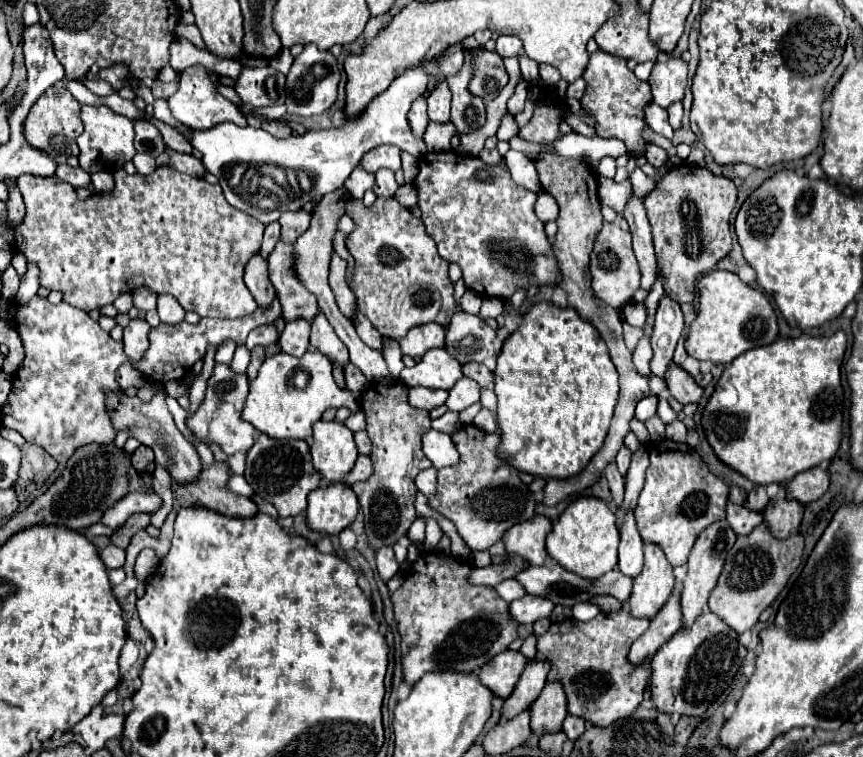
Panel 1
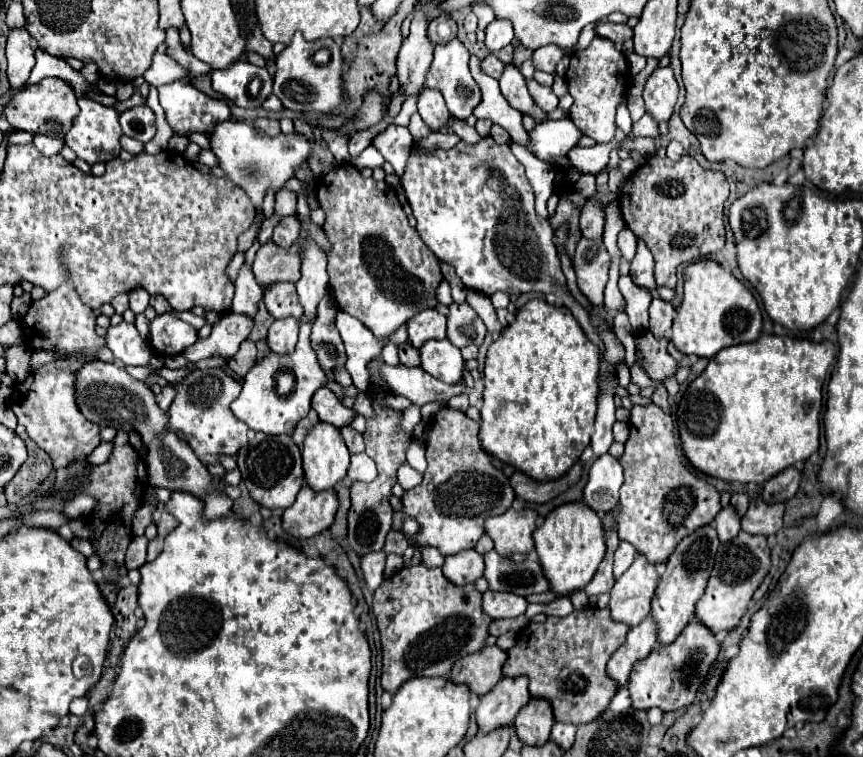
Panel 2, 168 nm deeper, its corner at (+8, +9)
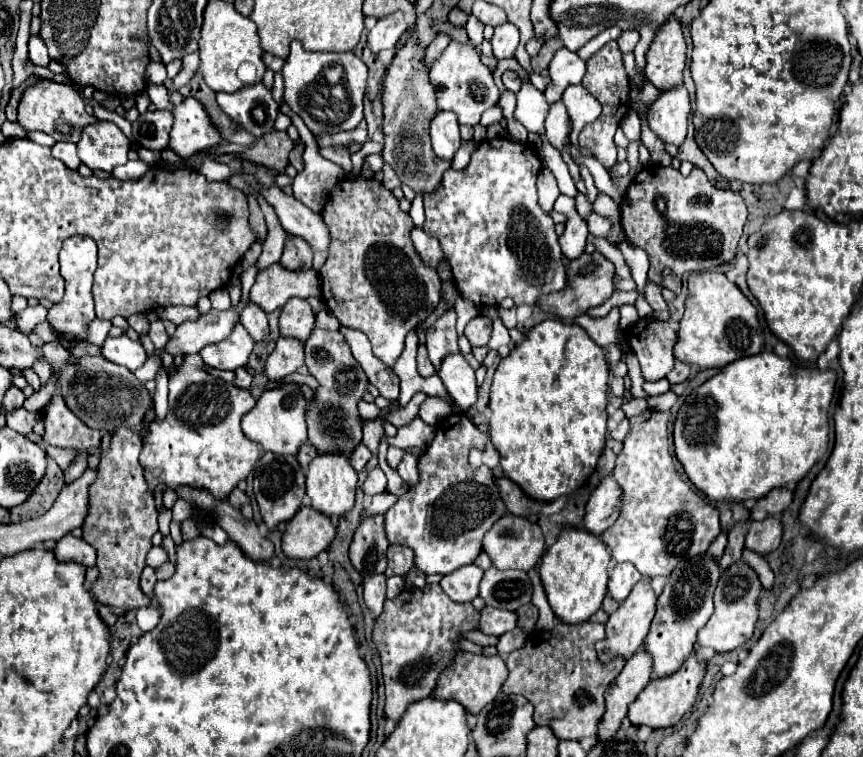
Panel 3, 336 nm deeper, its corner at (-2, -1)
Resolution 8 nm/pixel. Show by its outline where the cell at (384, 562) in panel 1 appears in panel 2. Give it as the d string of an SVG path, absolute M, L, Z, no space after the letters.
M369 552L361 558L361 568L365 574L365 584L373 592L383 582L383 568L385 568L385 552Z

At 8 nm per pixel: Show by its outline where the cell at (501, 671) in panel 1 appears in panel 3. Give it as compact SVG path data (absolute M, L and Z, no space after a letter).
M457 652L455 660L439 674L437 686L431 692L433 698L441 700L457 700L459 704L465 706L469 714L479 714L483 706L487 706L495 696L499 694L503 682L507 678L507 668L501 656L483 656L483 654L473 654L473 652Z

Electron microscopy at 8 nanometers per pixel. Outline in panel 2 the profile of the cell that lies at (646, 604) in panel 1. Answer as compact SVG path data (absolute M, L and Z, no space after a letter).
M637 554L625 574L621 574L611 590L611 618L637 626L651 612L653 592L657 590L659 574L655 564L647 562L643 554Z

